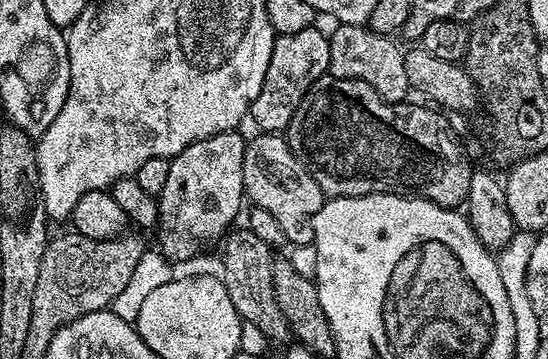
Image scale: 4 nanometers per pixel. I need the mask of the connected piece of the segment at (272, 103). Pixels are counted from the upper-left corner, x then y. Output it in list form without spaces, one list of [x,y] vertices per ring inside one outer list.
[[[315,26],[302,29],[302,33],[277,35],[274,49],[270,53],[270,65],[266,65],[266,77],[262,81],[262,89],[258,97],[254,97],[250,112],[251,122],[256,122],[261,132],[287,132],[290,121],[302,105],[302,97],[326,74],[330,65],[330,45],[325,32],[316,31]]]

